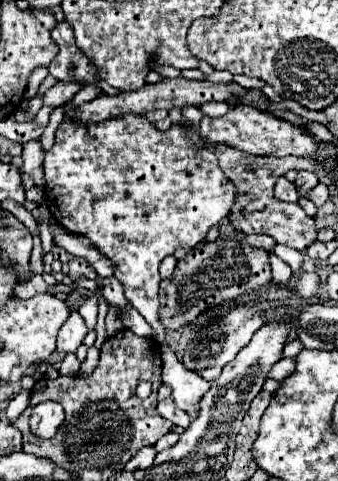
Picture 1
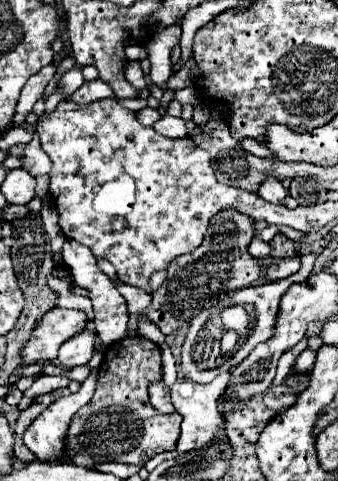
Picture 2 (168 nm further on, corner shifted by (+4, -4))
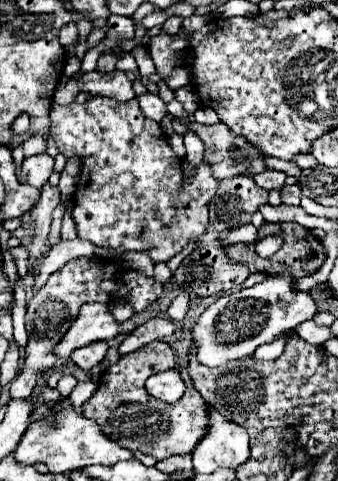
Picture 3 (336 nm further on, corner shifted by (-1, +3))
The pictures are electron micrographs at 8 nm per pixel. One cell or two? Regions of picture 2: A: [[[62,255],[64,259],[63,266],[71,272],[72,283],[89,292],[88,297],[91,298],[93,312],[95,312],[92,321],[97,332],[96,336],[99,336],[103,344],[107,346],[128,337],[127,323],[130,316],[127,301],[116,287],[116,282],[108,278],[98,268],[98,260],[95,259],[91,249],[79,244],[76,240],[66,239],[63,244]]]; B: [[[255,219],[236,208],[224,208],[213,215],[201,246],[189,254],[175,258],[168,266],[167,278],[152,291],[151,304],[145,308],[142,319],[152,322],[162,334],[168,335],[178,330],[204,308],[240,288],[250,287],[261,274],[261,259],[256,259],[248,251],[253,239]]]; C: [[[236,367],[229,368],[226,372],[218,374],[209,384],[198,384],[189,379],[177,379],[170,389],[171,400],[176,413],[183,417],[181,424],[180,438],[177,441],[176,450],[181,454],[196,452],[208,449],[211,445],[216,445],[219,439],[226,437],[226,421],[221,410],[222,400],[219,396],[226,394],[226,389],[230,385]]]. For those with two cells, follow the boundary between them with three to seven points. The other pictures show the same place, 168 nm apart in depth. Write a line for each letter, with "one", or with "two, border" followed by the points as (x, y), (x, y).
A: one
B: one
C: one

